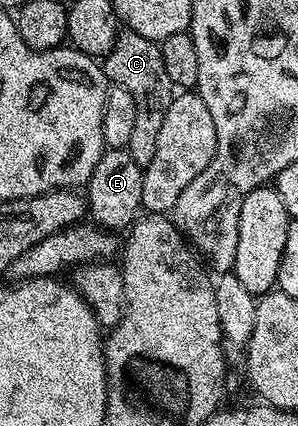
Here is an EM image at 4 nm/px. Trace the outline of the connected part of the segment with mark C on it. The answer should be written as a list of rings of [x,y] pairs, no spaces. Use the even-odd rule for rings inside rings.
[[[123,31],[117,43],[113,43],[113,51],[102,58],[101,64],[108,82],[130,89],[137,103],[137,119],[126,150],[133,155],[138,165],[145,167],[157,151],[157,134],[161,131],[161,122],[165,120],[165,111],[169,111],[169,94],[173,89],[169,75],[165,75],[165,63],[161,59],[159,45],[145,39],[145,35]]]

